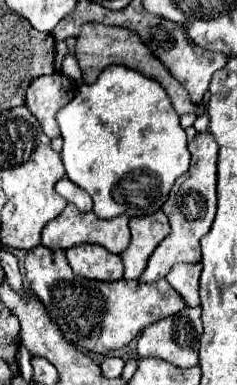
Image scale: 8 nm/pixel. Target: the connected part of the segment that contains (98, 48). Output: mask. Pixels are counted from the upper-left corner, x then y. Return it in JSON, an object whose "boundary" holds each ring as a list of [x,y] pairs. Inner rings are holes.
{"boundary":[[[86,23],[80,31],[80,35],[76,37],[76,47],[74,47],[74,55],[76,55],[76,61],[82,69],[82,79],[86,83],[94,83],[98,79],[98,75],[102,73],[102,69],[106,69],[108,65],[124,65],[124,67],[130,67],[154,81],[158,81],[164,91],[168,93],[174,109],[178,115],[182,113],[196,113],[196,115],[202,115],[204,113],[204,107],[202,105],[194,105],[188,97],[188,91],[168,73],[168,69],[148,51],[148,47],[140,41],[140,37],[124,27],[106,27],[106,25],[100,25],[100,23]]]}

